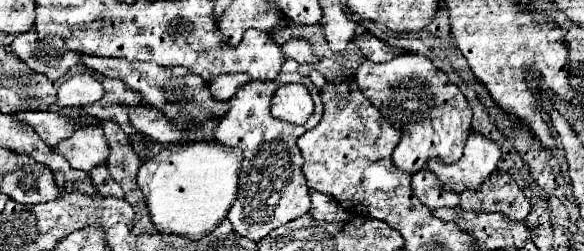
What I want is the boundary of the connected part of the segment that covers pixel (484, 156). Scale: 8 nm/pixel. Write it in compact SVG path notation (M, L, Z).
M470 134L464 146L464 156L452 166L440 164L438 160L428 162L428 170L438 176L444 190L464 192L480 190L482 182L496 170L500 162L500 148L482 134Z

